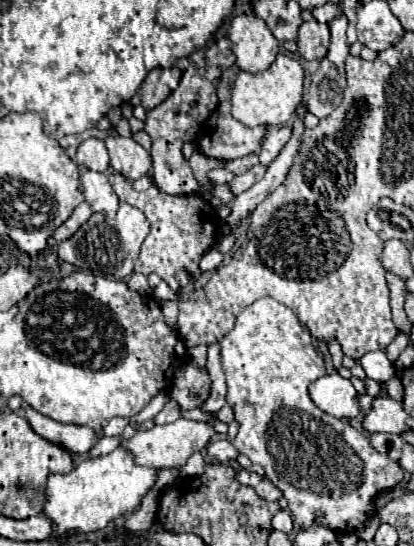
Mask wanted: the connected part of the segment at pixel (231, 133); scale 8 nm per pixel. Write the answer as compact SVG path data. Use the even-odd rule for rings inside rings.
M231 66L223 72L219 84L217 84L217 98L219 98L219 104L217 104L217 110L213 112L213 116L209 116L209 120L201 126L199 134L197 134L197 150L203 152L205 156L209 158L217 158L217 160L235 160L235 158L243 158L243 156L249 156L249 154L257 154L261 150L261 140L265 136L265 126L259 126L259 128L249 128L241 122L237 122L231 112L229 112L229 98L231 98L231 88L233 88L233 82L239 74L239 68L237 66Z

